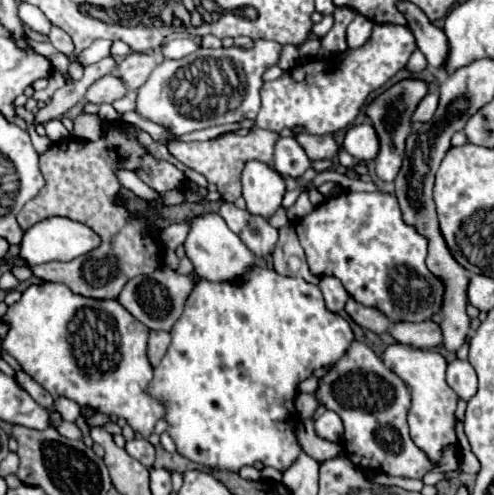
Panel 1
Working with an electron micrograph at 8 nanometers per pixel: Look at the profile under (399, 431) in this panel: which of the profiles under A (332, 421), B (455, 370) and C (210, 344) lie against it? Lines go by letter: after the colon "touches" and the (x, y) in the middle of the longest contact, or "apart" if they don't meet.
A: touches (340, 420)
B: apart
C: touches (343, 354)

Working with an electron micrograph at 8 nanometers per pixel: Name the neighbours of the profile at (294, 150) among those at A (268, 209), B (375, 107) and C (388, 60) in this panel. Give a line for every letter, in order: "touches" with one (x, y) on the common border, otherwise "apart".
A: touches (278, 173)
B: apart
C: touches (299, 125)

